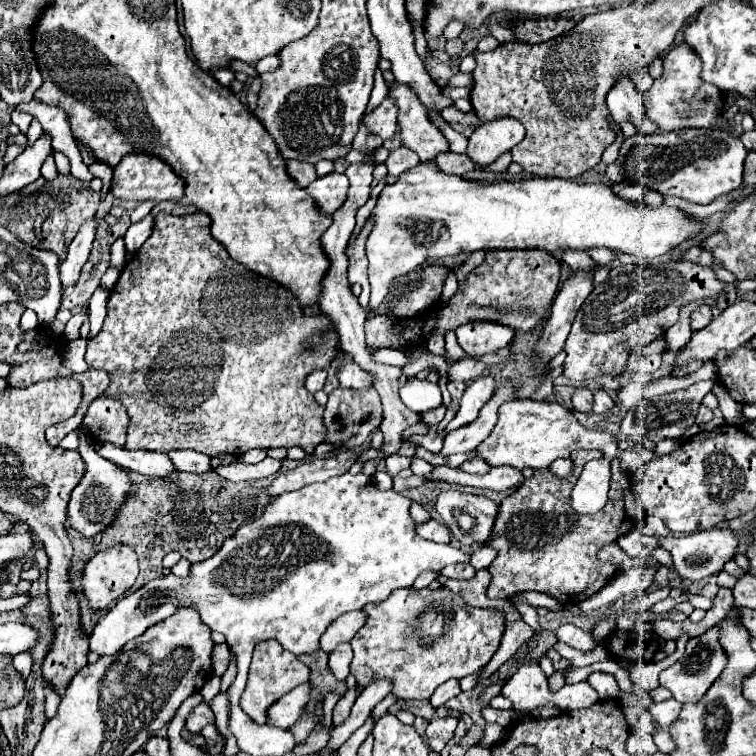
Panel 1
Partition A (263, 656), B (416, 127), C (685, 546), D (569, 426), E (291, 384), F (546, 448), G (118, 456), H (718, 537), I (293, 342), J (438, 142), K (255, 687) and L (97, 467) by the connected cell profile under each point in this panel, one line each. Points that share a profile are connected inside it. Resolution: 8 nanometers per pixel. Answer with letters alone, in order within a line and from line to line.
A K
B J
C H
D F
E I
G
L

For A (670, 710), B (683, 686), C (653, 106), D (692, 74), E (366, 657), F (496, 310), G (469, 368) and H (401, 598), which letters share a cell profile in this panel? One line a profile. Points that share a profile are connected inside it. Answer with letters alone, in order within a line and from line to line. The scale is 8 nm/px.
A
B
C D
E H
F
G

